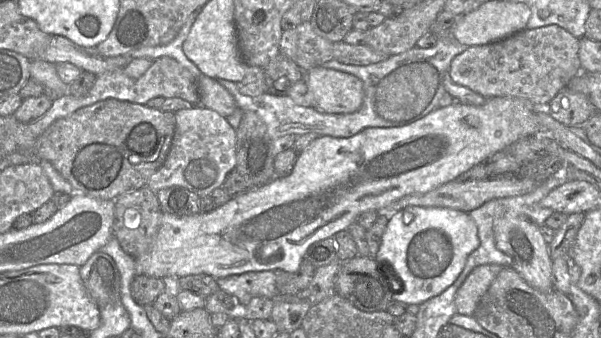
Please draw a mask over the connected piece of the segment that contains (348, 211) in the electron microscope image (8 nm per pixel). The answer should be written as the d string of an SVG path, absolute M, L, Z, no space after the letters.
M492 97L486 99L487 101L480 106L467 105L457 101L446 107L438 107L423 118L404 126L368 127L347 138L318 136L297 155L294 168L288 176L274 177L260 187L232 197L228 202L210 212L199 212L186 216L176 216L168 212L162 212L157 234L149 250L135 259L137 274L172 280L192 274L208 274L215 279L219 279L230 275L239 275L255 271L274 271L277 269L282 269L287 272L297 271L307 249L312 244L326 238L334 237L338 232L347 230L352 223L356 222L358 216L362 213L367 211L378 212L406 195L430 192L441 185L458 179L473 166L484 163L487 158L496 152L505 151L516 141L543 132L537 116L537 111L543 108L535 108L526 100L515 97Z

